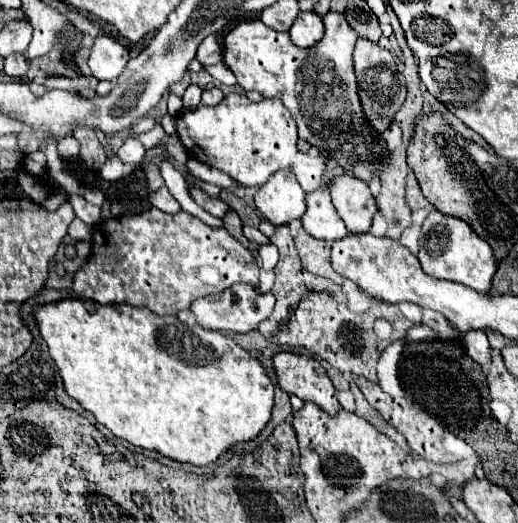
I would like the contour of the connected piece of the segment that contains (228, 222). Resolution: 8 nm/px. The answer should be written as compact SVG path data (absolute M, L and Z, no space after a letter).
M229 209L229 213L223 217L223 227L231 233L231 235L235 235L237 239L241 239L241 243L245 243L247 247L249 247L249 241L243 237L243 233L241 233L241 219L239 219L239 215L233 211L233 209Z

